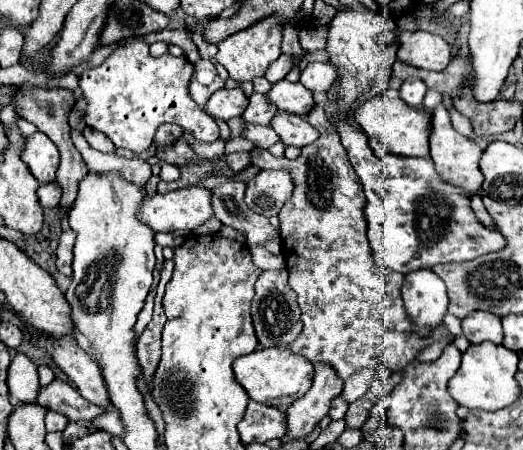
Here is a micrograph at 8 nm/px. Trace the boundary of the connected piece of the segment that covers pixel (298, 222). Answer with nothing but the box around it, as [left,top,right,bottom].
[252,103,454,381]

